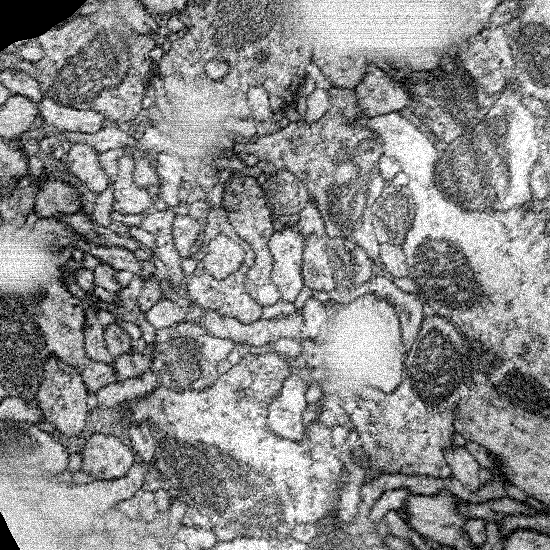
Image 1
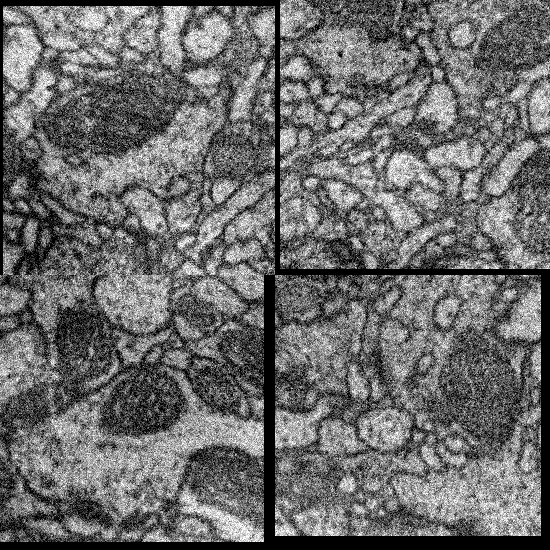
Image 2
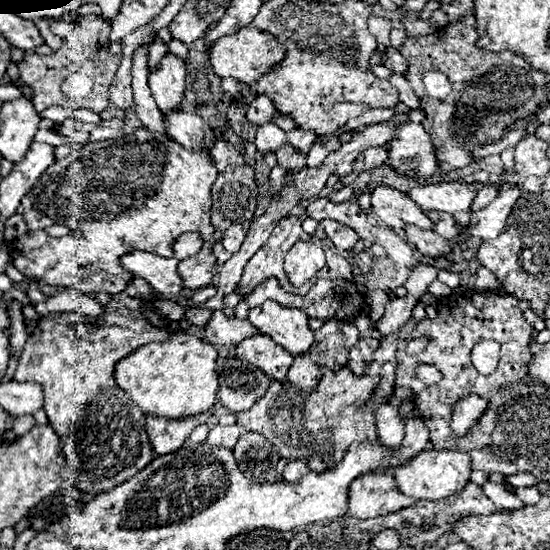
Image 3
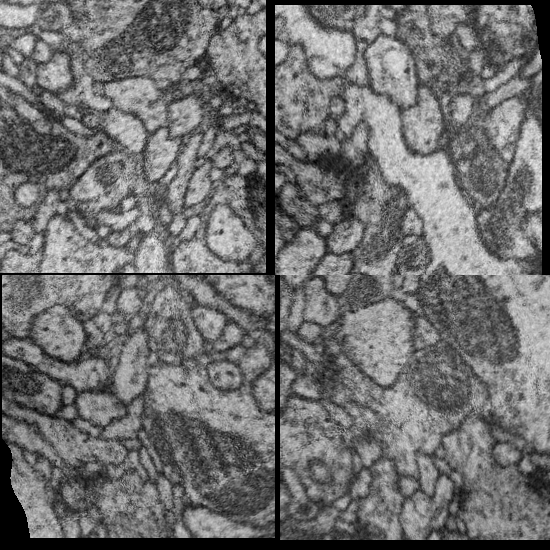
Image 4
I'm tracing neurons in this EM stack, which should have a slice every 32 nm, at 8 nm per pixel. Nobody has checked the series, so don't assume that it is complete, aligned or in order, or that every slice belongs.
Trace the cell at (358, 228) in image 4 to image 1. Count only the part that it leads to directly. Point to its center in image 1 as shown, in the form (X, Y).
(310, 221)

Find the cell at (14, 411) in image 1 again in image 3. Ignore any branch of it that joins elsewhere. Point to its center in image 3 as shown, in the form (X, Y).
(240, 13)

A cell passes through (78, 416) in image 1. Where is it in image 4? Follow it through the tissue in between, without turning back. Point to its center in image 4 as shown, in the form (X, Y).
(55, 330)

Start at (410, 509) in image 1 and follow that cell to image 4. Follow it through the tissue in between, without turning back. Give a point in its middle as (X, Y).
(417, 515)

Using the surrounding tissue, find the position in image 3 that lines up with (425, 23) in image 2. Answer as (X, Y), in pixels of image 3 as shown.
(397, 65)

